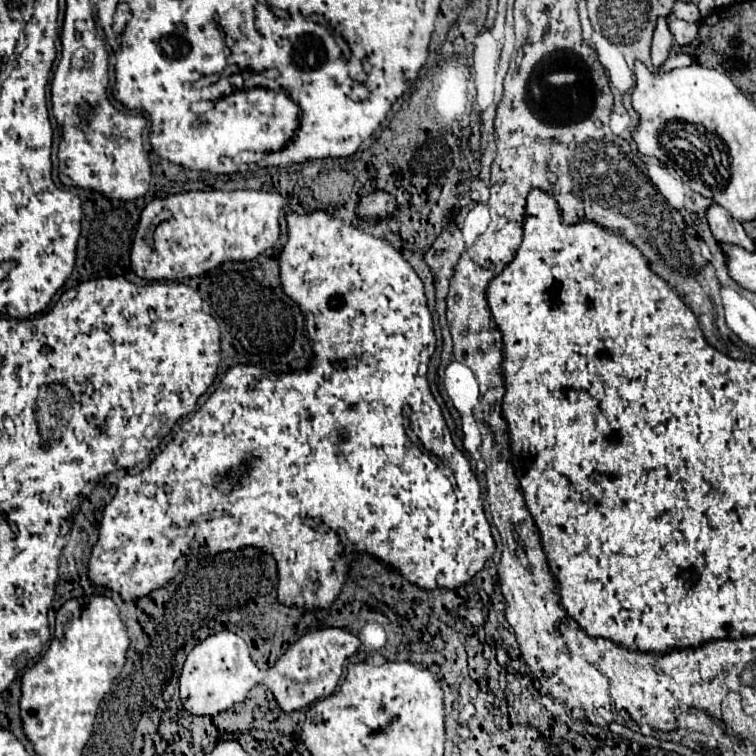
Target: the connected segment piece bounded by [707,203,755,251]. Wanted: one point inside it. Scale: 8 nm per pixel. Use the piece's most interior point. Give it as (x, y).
(726, 230)

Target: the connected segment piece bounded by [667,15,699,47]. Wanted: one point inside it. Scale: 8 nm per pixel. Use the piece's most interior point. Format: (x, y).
(684, 32)

